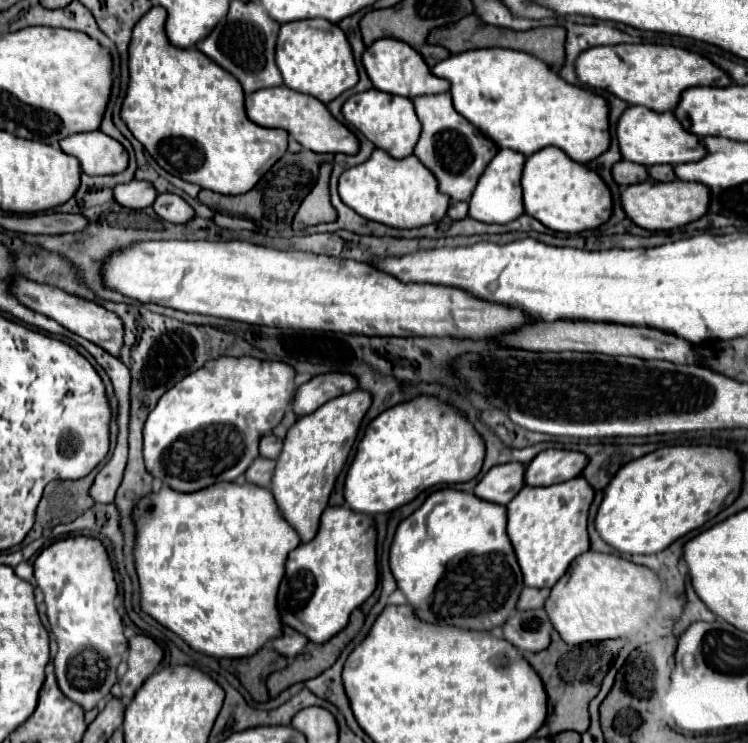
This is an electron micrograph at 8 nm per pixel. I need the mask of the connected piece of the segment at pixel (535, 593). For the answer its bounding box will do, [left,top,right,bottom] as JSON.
[518,588,550,610]

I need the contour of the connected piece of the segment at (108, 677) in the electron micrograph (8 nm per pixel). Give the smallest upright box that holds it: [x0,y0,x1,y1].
[33,536,128,710]

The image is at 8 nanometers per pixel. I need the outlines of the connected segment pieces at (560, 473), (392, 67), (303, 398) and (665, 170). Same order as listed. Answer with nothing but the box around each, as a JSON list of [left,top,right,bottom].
[[524,450,586,486],[362,38,450,98],[292,374,358,416],[648,166,676,182]]

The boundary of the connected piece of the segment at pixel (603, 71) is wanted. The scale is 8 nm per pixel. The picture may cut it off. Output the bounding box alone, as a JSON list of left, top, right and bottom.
[576,44,732,112]

